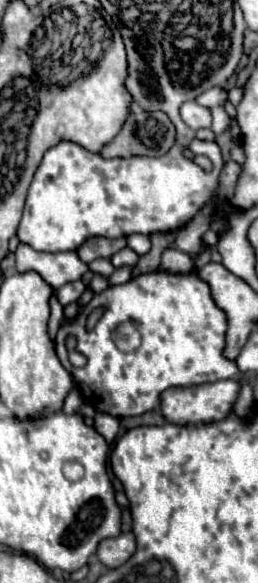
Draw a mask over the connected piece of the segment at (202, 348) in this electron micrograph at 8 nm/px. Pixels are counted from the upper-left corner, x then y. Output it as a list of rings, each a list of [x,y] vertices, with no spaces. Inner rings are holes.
[[[151,271],[143,273],[127,283],[121,285],[111,285],[103,293],[93,295],[91,303],[85,307],[85,311],[69,325],[63,325],[55,337],[55,349],[57,355],[63,363],[63,367],[73,375],[73,381],[77,389],[81,391],[81,397],[87,405],[91,405],[99,413],[107,413],[113,417],[129,417],[129,415],[141,415],[151,409],[159,409],[159,395],[171,387],[191,387],[191,385],[201,385],[201,383],[213,383],[221,379],[229,379],[233,375],[239,375],[239,369],[233,361],[227,361],[223,357],[223,347],[225,347],[225,331],[227,331],[227,315],[219,305],[215,305],[211,297],[209,285],[195,273],[169,273],[169,271]],[[103,307],[101,319],[95,323],[91,331],[85,329],[85,319],[87,315]],[[123,321],[131,321],[141,337],[143,343],[139,347],[139,353],[121,353],[111,335],[117,325]],[[67,335],[77,337],[77,351],[87,357],[85,367],[73,367],[67,357],[65,349],[65,339]]]

